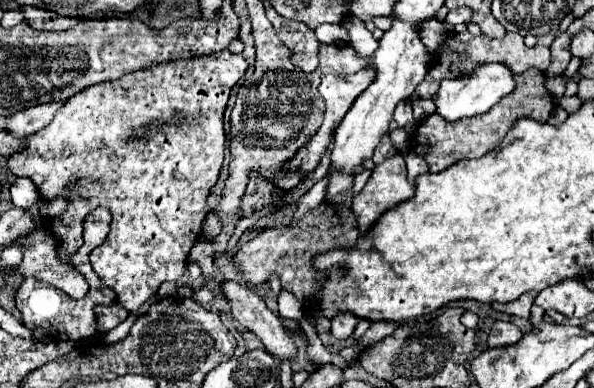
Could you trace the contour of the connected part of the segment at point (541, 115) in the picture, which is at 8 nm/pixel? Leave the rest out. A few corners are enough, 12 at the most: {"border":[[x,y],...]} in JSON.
{"border":[[538,68],[490,112],[416,124],[410,152],[430,172],[486,154],[522,116],[546,122],[554,98]]}

